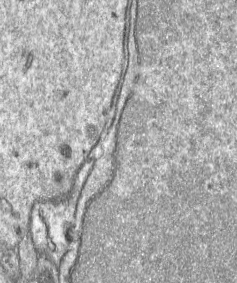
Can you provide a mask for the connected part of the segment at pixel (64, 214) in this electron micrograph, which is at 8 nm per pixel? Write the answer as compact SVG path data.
M91 150L83 164L78 169L74 178L72 190L67 198L59 201L38 201L33 205L31 210L30 234L32 242L39 255L48 257L57 267L64 254L69 250L71 242L77 243L76 249L78 251L80 232L78 231L75 221L75 211L81 190L95 162L95 160L87 160L92 156L92 153L93 150Z

